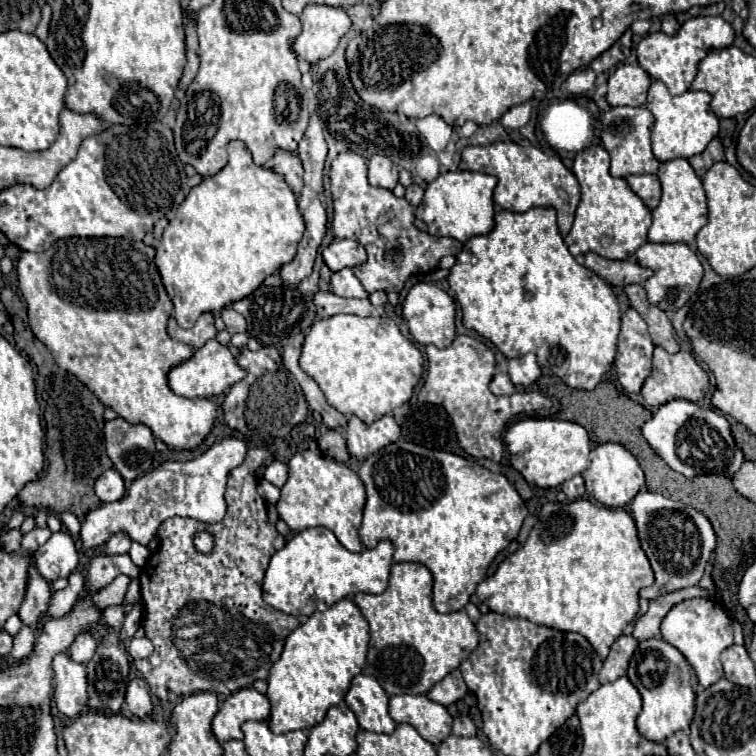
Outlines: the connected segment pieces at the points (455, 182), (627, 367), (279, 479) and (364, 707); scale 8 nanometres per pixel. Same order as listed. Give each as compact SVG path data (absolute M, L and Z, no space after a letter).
M443 172L437 180L429 182L423 202L415 208L415 226L431 236L451 236L459 242L467 242L479 234L489 234L495 226L495 186L497 178L485 172Z
M629 306L621 316L619 350L615 356L615 370L619 384L629 394L639 394L653 370L653 342L645 320Z
M273 460L273 462L267 466L263 478L269 480L273 486L281 488L281 486L287 482L287 478L289 478L289 468L287 468L287 464L283 464L283 462L279 462L279 460Z
M355 676L349 692L345 694L345 702L355 712L357 722L363 730L383 734L391 734L395 730L397 724L387 712L389 696L377 684L377 680L373 680L373 676Z

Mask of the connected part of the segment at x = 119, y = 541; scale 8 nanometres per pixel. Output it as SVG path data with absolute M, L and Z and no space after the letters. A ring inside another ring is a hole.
M113 534L105 544L105 554L107 556L121 556L121 554L129 552L129 546L131 546L131 540L125 534Z

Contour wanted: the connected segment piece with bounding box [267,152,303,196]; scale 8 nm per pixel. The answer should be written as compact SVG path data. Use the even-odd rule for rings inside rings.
M277 152L277 156L273 156L273 160L267 162L267 166L285 178L285 182L289 184L289 188L295 196L301 196L301 192L303 192L303 166L295 154Z

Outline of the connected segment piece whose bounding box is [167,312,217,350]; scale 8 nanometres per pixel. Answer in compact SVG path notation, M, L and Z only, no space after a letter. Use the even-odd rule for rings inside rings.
M205 312L205 314L197 320L197 324L195 324L193 328L189 328L189 330L179 328L179 326L177 326L177 322L171 318L171 320L169 320L169 326L167 326L167 332L169 332L169 336L171 336L173 340L183 342L183 344L191 346L193 350L201 348L207 340L215 338L215 334L217 334L211 312Z

